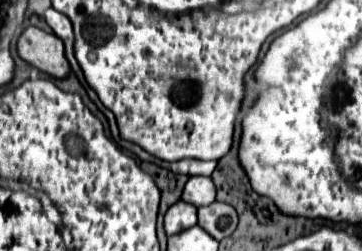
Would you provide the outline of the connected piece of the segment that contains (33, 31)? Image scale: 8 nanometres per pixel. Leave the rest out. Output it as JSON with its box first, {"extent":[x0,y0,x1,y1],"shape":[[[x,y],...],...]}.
{"extent":[17,25,69,77],"shape":[[[29,25],[19,41],[17,41],[17,53],[23,61],[37,67],[39,71],[49,73],[51,77],[67,77],[69,63],[65,59],[63,43],[53,35],[39,27]]]}

